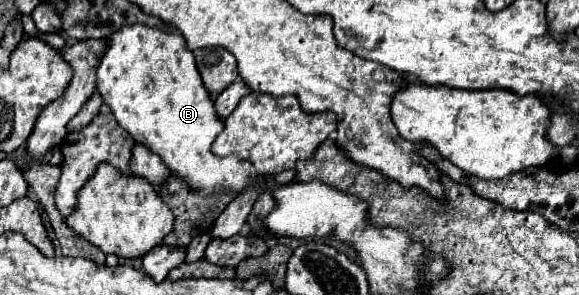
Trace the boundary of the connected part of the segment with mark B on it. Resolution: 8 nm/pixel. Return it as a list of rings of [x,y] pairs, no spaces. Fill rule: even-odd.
[[[144,24],[122,26],[108,38],[108,48],[96,70],[96,84],[118,124],[136,142],[150,146],[172,174],[180,174],[192,186],[242,192],[252,182],[266,182],[238,156],[218,158],[210,152],[224,124],[216,116],[214,102],[202,86],[194,54],[186,48],[182,34]]]

